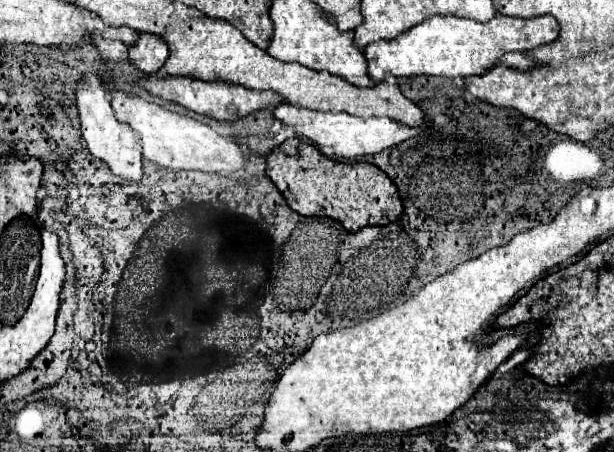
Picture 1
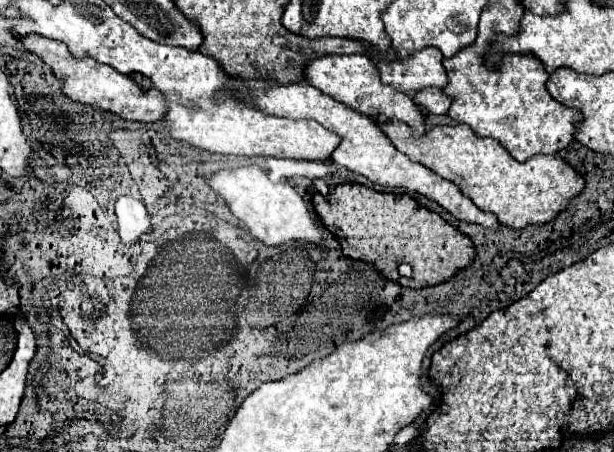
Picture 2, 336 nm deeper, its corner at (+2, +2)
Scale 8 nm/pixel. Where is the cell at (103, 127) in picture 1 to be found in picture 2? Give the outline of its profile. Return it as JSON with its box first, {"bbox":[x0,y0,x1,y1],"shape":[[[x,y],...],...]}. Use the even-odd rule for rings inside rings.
{"bbox":[116,195,150,245],"shape":[[[122,195],[116,201],[116,217],[118,217],[118,233],[126,245],[140,241],[142,235],[150,231],[150,217],[146,213],[144,203],[130,195]]]}

